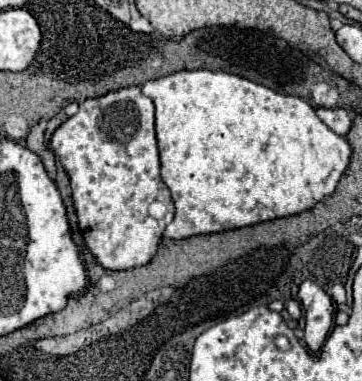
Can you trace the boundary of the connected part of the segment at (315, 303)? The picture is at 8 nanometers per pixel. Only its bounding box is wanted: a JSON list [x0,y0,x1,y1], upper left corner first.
[299,281,335,355]

